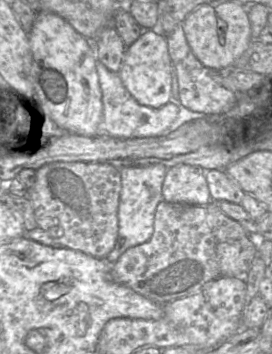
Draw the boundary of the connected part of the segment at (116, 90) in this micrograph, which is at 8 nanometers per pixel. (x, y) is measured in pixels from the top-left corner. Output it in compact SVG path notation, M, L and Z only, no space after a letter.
M97 59L96 70L102 92L102 132L115 138L127 139L162 136L177 129L179 108L176 104L168 102L160 108L141 105L125 88L118 73L110 71Z

